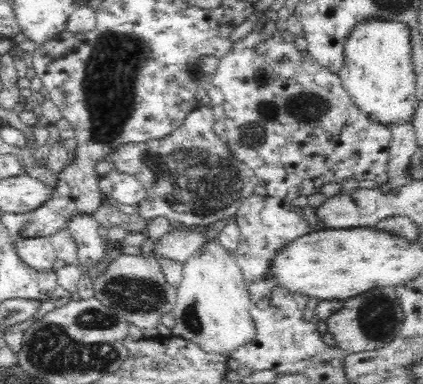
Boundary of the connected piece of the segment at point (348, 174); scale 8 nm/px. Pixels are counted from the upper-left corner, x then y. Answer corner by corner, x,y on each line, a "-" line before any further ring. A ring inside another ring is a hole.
268,21
264,26
256,26
251,33
248,33
244,39
233,43
231,51
226,53
225,57
220,58
220,64
213,78
214,88
219,90
223,97
223,108
225,111
225,133
221,137
223,143
229,148
234,158
248,165
255,173
257,182
266,188
268,196
280,198
283,200
296,199
299,195
312,195
319,192
324,183
340,183
342,180
354,178
358,181
371,179
378,183
387,181
387,163
389,162
389,149
391,145
391,129
386,128
369,117
357,108
352,101
351,96
345,91
341,78
338,74
332,74
332,71
320,66
306,50
298,50
294,43
286,43
281,37
281,32
277,29
274,21

